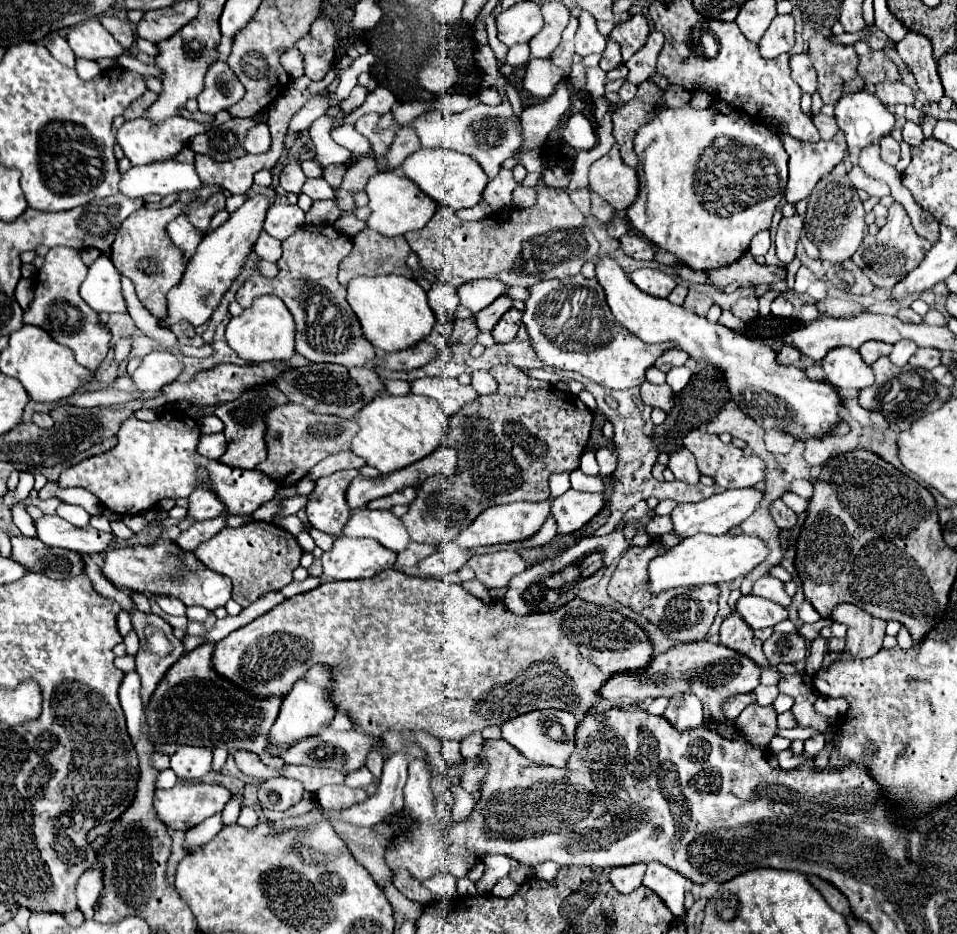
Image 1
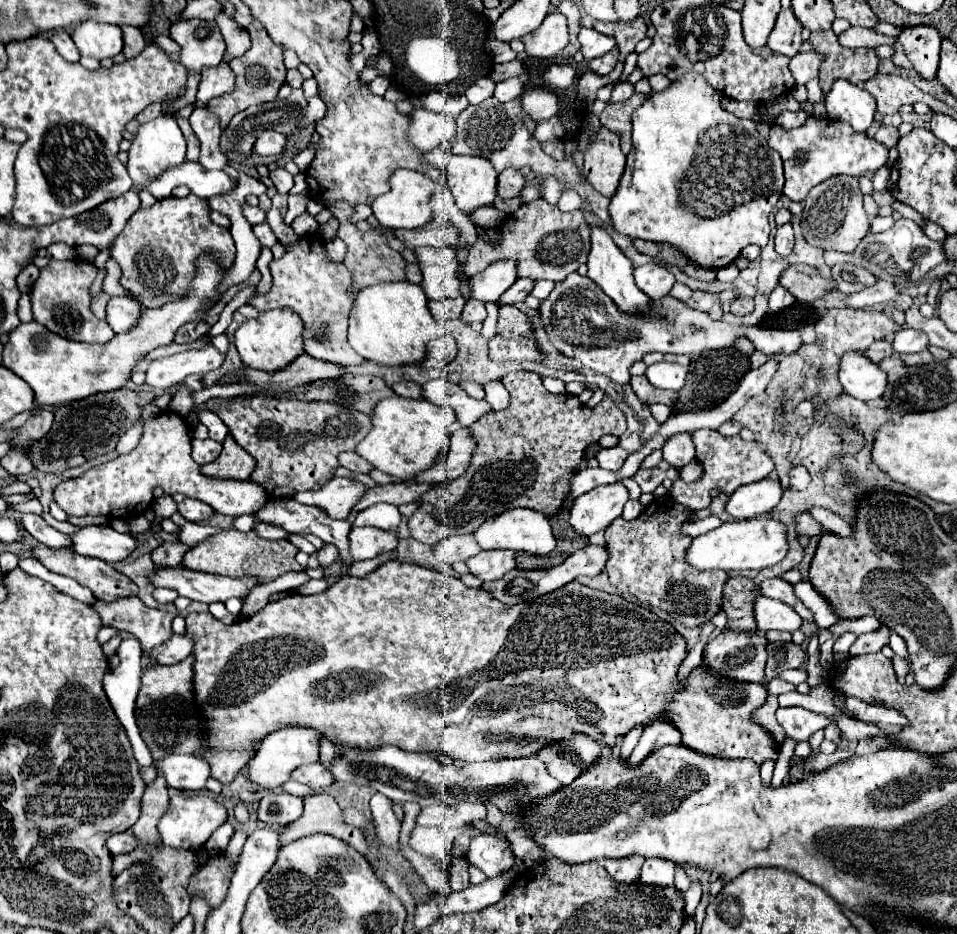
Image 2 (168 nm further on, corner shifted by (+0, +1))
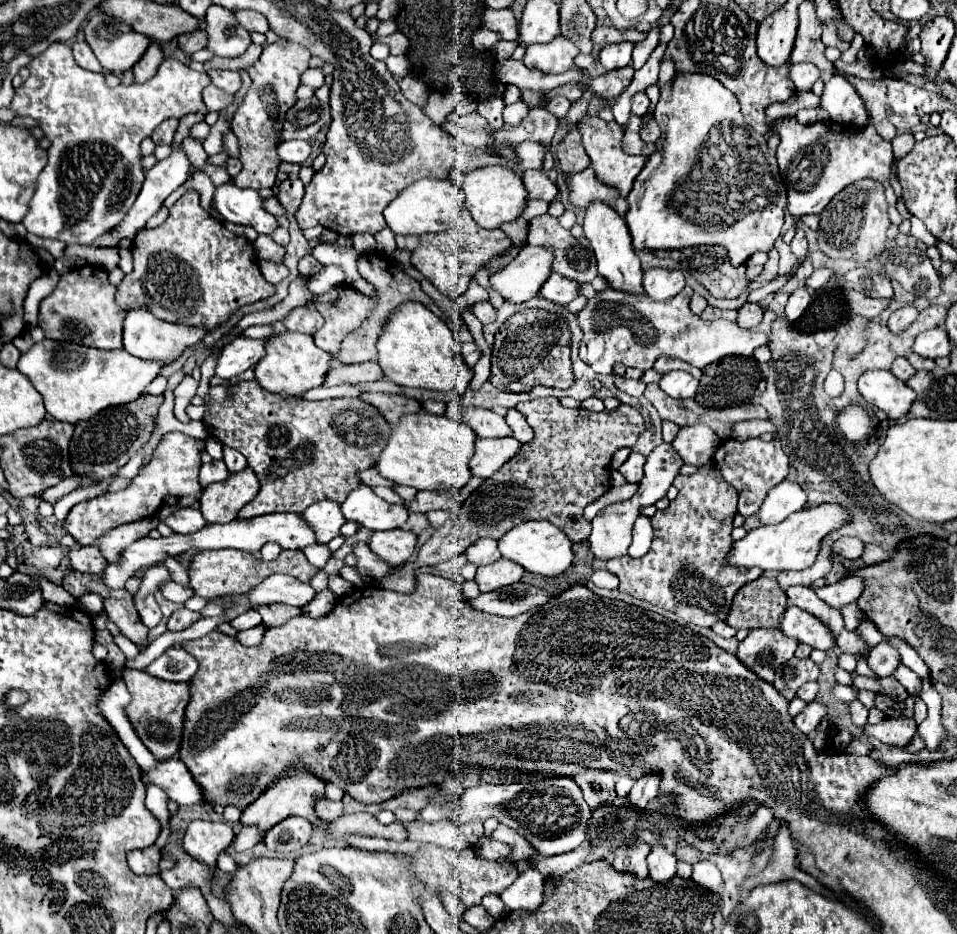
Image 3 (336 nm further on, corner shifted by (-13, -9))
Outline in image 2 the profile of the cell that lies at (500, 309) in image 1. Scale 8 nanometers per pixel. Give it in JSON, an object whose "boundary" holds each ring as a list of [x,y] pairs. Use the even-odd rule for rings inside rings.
{"boundary":[[[519,278],[519,280],[505,292],[505,296],[501,296],[499,306],[513,304],[513,302],[523,302],[523,300],[531,294],[533,286],[535,286],[535,280],[521,280],[521,278]]]}

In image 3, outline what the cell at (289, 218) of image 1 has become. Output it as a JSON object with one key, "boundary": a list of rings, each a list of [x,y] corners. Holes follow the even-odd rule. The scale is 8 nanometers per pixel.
{"boundary":[[[234,182],[216,186],[214,190],[214,208],[234,224],[252,226],[258,234],[272,234],[276,218],[262,208],[262,198],[256,190],[242,190]]]}

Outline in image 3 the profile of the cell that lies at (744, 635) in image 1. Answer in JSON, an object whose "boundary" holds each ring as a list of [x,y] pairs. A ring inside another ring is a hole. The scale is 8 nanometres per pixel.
{"boundary":[[[760,576],[748,582],[734,596],[726,624],[732,628],[778,628],[778,622],[786,610],[786,594],[776,578]]]}

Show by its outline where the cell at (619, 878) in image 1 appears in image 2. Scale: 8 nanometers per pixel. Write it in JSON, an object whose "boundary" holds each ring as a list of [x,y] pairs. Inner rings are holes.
{"boundary":[[[627,856],[625,860],[601,860],[601,864],[615,882],[633,884],[635,880],[639,880],[643,860],[643,856]]]}

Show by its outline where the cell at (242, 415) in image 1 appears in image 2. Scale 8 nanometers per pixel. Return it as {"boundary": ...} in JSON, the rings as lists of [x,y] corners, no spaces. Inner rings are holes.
{"boundary":[[[227,436],[227,440],[223,442],[221,456],[211,464],[201,466],[201,474],[209,478],[221,478],[221,480],[223,478],[249,480],[253,470],[255,470],[255,460],[249,454],[245,454],[245,450],[241,450],[241,446],[235,444],[231,436]]]}

